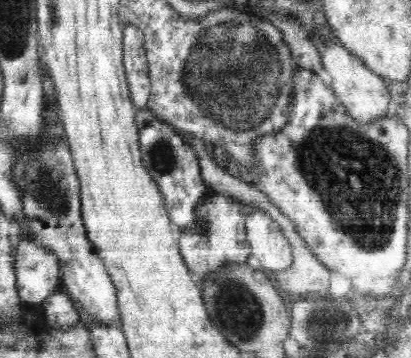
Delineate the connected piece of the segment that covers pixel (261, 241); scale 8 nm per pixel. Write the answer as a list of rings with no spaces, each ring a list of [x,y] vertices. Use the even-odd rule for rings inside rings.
[[[251,212],[245,228],[251,255],[259,259],[264,271],[281,271],[290,265],[293,256],[290,244],[267,212]]]

